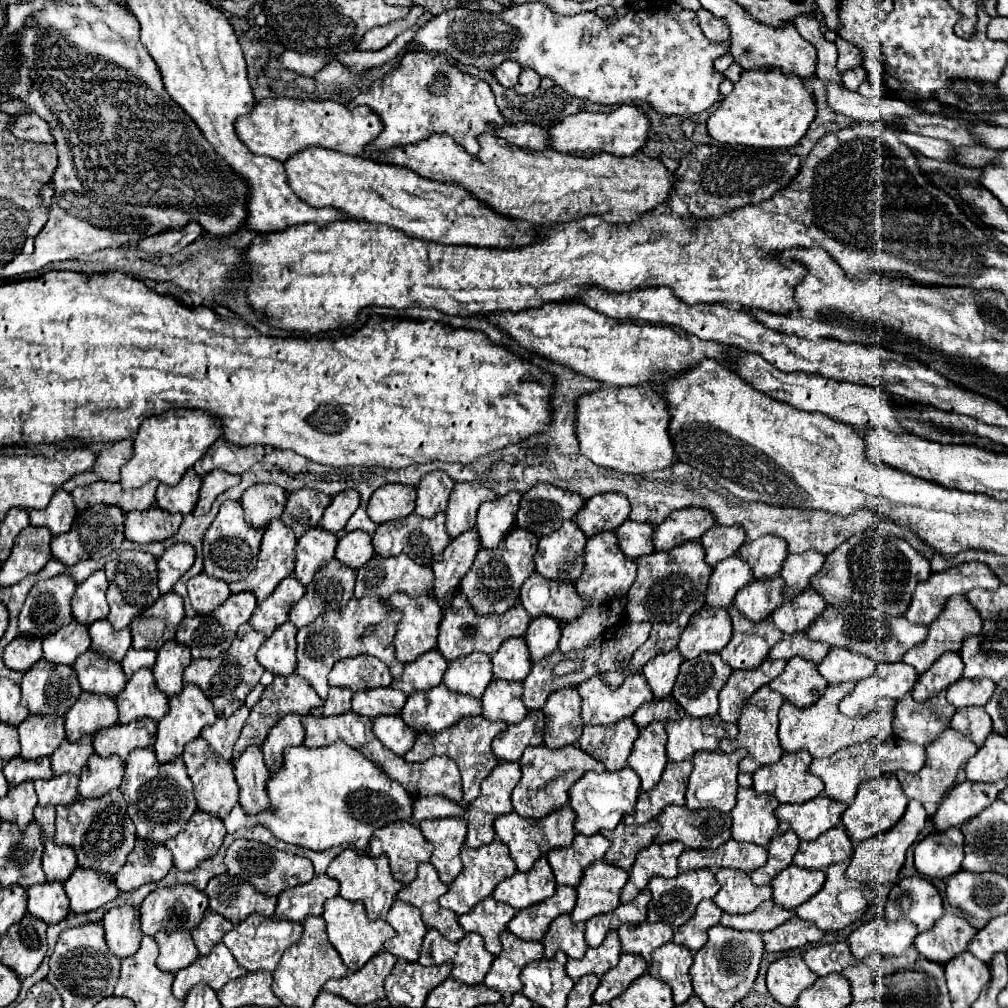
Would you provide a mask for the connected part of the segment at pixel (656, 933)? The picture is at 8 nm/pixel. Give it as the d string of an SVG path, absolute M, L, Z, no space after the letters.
M641 922L641 924L623 924L617 928L621 938L621 950L631 954L641 954L651 962L651 952L673 938L671 926L663 922Z

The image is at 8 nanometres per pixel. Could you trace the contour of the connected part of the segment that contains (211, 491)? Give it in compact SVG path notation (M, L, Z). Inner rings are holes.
M209 472L203 476L203 486L201 486L201 492L199 492L199 502L193 510L195 516L203 516L211 510L211 504L213 500L223 494L225 490L233 488L235 484L241 482L241 476L233 476L233 474L227 474L227 472Z

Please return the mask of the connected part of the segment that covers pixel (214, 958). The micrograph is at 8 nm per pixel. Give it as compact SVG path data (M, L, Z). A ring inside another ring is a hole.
M217 944L211 954L199 956L191 966L175 974L173 996L183 1000L189 988L195 984L209 984L213 990L221 990L229 980L241 978L245 974L247 970L235 962L233 954L223 944Z

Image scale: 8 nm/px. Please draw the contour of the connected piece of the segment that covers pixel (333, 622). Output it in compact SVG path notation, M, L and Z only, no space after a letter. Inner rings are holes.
M377 596L353 598L343 610L325 612L313 624L297 632L297 660L301 660L301 664L297 666L297 674L307 678L309 684L315 688L315 692L325 700L329 692L327 674L331 672L333 664L343 658L359 656L355 652L365 652L369 656L379 658L383 664L387 664L393 680L397 680L403 674L403 662L397 660L395 646L393 646L393 638L399 622L401 622L401 612L395 608L389 608L387 600ZM371 626L375 626L375 630L367 632L367 628Z

